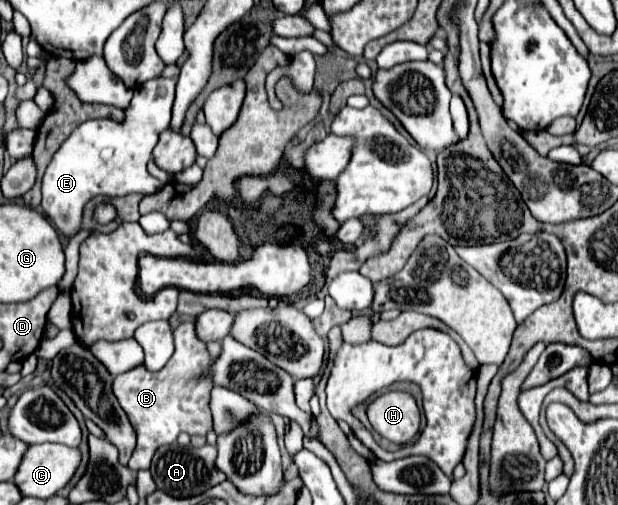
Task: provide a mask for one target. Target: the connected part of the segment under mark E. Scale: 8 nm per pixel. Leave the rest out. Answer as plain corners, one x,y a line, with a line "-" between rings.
173,78
145,82
135,88
131,106
125,110
125,122
119,124
109,118
87,120
61,144
45,170
41,202
43,212
61,234
77,234
83,206
97,194
125,196
133,192
153,194
161,190
161,182
147,172
147,162
151,160
159,134
169,128
175,84

